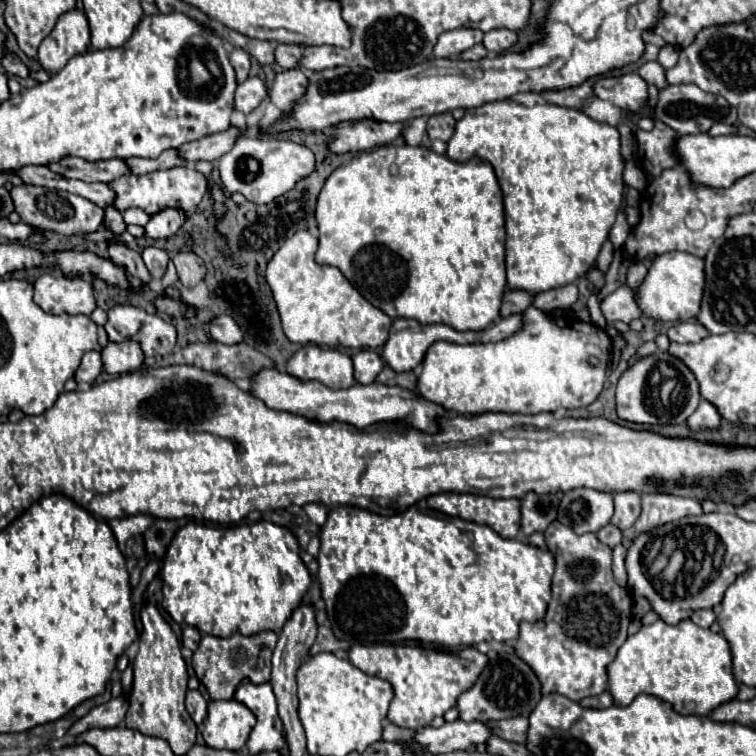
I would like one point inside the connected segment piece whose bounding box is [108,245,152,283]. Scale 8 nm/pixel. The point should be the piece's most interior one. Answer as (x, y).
(119, 255)

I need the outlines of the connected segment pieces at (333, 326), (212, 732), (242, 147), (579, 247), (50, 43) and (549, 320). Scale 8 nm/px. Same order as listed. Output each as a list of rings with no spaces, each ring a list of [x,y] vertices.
[[[298,231],[276,251],[266,267],[266,281],[272,289],[282,327],[292,343],[314,343],[320,347],[380,347],[388,339],[392,319],[372,307],[342,275],[340,269],[318,265],[314,253],[318,239],[308,231]]]
[[[238,701],[208,703],[208,719],[202,723],[202,735],[208,747],[242,751],[250,731],[256,725],[254,713]]]
[[[240,135],[234,149],[222,155],[214,167],[220,171],[222,183],[230,193],[242,193],[252,203],[270,203],[290,191],[300,179],[314,171],[314,153],[298,143],[280,139],[250,139]]]
[[[506,99],[466,109],[464,117],[456,121],[446,155],[452,161],[478,157],[494,167],[504,193],[506,271],[508,285],[512,289],[526,289],[530,293],[556,289],[574,283],[596,263],[596,257],[608,239],[608,231],[616,221],[624,193],[624,159],[616,127],[598,123],[580,109],[568,109],[552,103],[526,107]]]
[[[82,11],[64,13],[38,49],[38,63],[50,75],[58,73],[74,55],[90,49],[88,19]]]
[[[534,305],[528,307],[528,311],[522,313],[524,315],[524,329],[518,331],[516,335],[498,341],[498,343],[474,343],[474,345],[456,345],[456,343],[448,343],[448,341],[436,341],[434,345],[430,345],[430,349],[424,355],[422,361],[422,373],[418,377],[418,391],[424,399],[442,405],[448,413],[458,413],[458,415],[476,415],[476,413],[486,413],[486,411],[502,411],[502,413],[524,413],[524,415],[534,415],[534,413],[542,413],[542,411],[556,411],[558,407],[564,409],[578,409],[578,407],[586,407],[590,405],[602,391],[604,381],[606,381],[606,367],[608,367],[608,357],[610,357],[610,337],[606,331],[598,329],[592,323],[584,323],[584,321],[568,321],[568,319],[558,319],[552,317],[540,309],[536,309]]]

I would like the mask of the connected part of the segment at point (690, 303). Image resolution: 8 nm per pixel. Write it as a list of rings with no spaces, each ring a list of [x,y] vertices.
[[[664,253],[654,259],[644,283],[636,291],[636,299],[646,317],[660,321],[688,321],[700,313],[704,283],[704,259],[690,253]]]

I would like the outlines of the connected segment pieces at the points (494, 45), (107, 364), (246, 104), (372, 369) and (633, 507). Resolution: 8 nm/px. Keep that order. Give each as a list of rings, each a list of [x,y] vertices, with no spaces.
[[[496,29],[496,31],[488,31],[484,35],[482,45],[490,51],[490,53],[502,53],[506,49],[510,49],[516,43],[516,33],[510,29]]]
[[[128,339],[124,343],[108,343],[108,347],[102,349],[102,361],[106,373],[122,375],[142,367],[144,351],[134,339]]]
[[[248,77],[236,87],[236,109],[250,113],[268,95],[268,89],[260,77]]]
[[[368,349],[358,351],[352,357],[352,361],[354,361],[354,377],[358,383],[364,383],[364,385],[374,383],[374,379],[382,371],[382,359],[374,351],[368,351]]]
[[[624,491],[614,495],[614,517],[612,525],[616,525],[620,531],[634,525],[634,521],[640,517],[640,495],[634,491]]]

